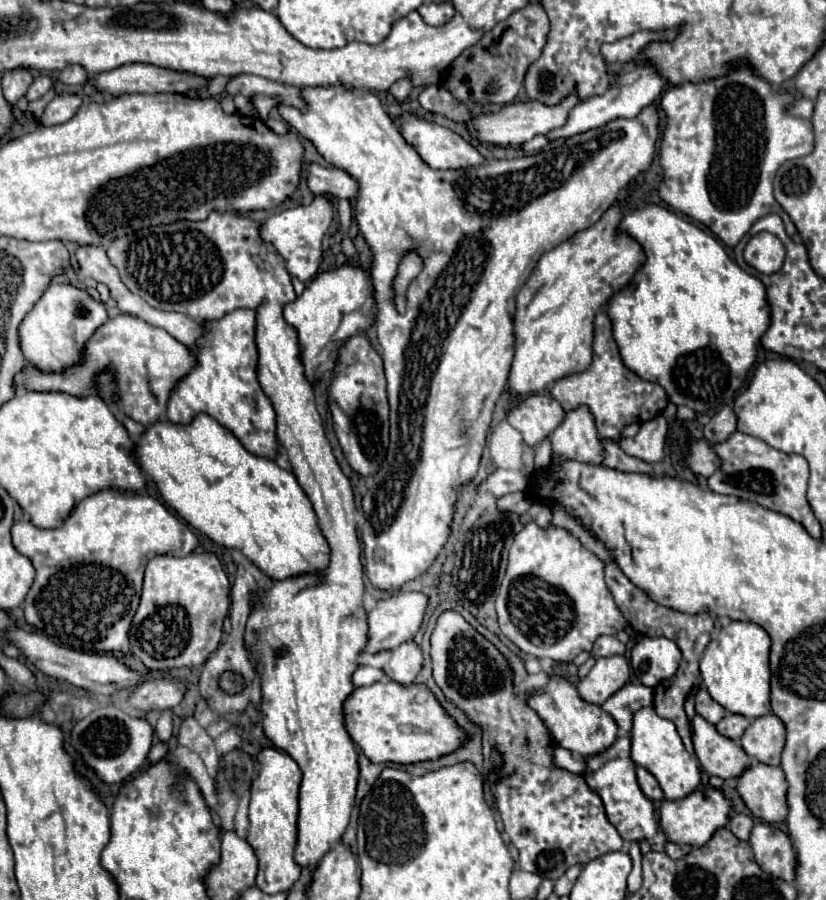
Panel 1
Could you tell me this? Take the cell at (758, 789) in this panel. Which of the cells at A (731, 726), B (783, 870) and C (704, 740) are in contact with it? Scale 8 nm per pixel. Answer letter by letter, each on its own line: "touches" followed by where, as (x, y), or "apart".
A: apart
B: touches (764, 821)
C: touches (744, 771)

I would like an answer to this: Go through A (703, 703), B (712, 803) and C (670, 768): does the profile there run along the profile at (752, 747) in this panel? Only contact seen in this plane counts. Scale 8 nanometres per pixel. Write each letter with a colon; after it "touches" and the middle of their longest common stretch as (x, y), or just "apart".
A: apart
B: apart
C: apart

